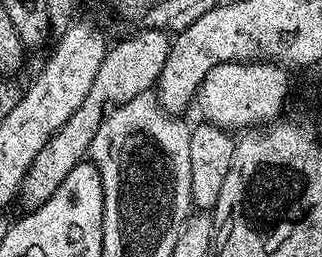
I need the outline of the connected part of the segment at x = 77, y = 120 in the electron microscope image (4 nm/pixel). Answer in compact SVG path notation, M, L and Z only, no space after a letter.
M139 29L136 35L123 39L119 44L108 46L107 55L101 61L101 69L97 69L97 77L93 77L93 85L89 85L89 93L85 93L85 101L77 105L77 113L57 129L57 133L37 153L33 165L29 165L29 173L23 179L17 196L24 208L34 209L45 205L53 193L57 193L57 185L69 177L70 171L88 158L89 148L97 129L103 124L103 116L116 105L133 101L141 93L151 91L158 84L161 69L165 69L165 57L169 57L172 36L166 31Z

